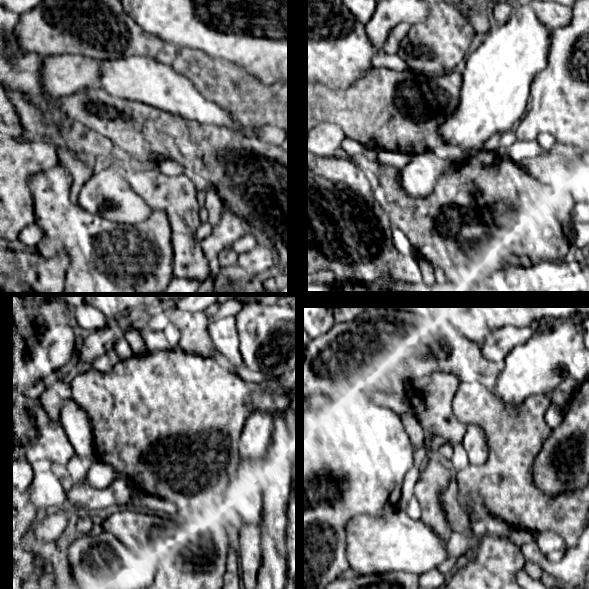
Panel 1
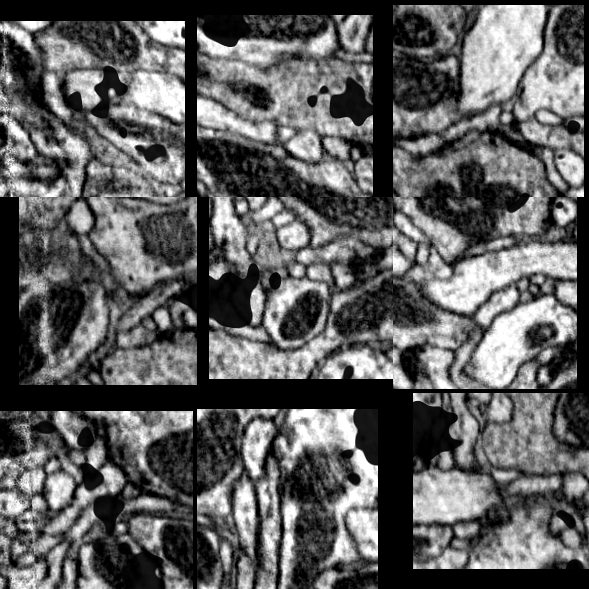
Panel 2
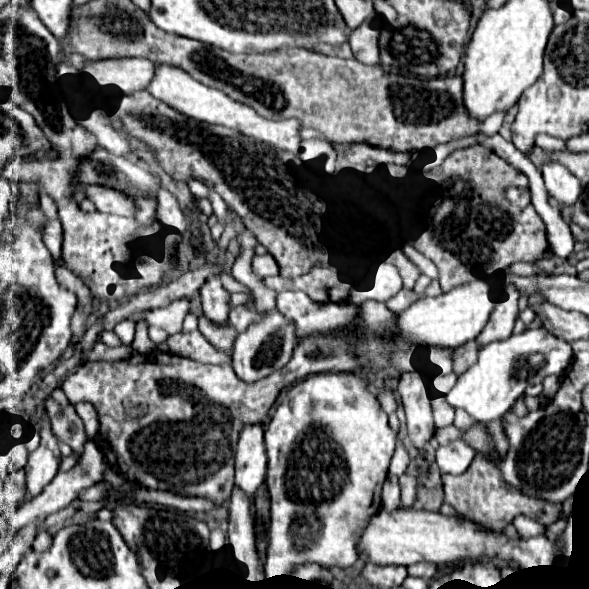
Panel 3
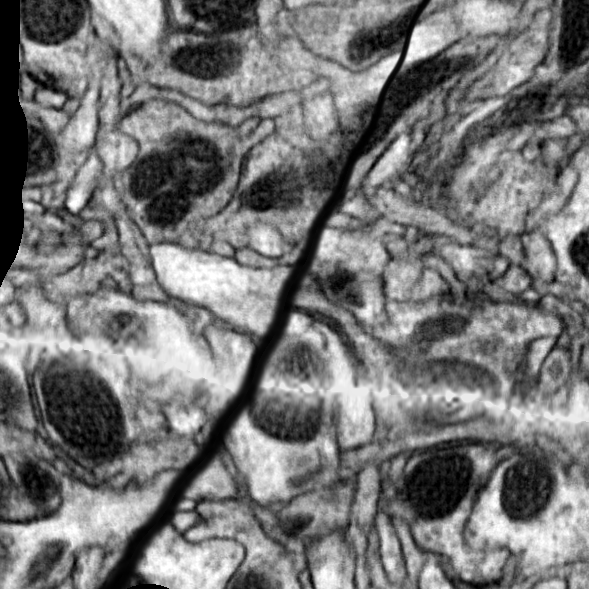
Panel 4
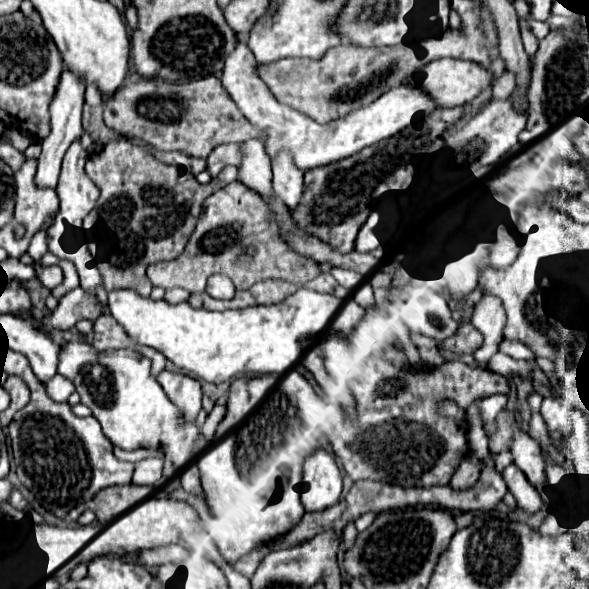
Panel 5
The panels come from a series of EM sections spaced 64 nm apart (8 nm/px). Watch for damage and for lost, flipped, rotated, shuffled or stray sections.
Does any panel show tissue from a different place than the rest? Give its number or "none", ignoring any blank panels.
none

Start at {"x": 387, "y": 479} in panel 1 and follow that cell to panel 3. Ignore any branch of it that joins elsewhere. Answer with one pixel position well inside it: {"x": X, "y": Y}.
{"x": 329, "y": 447}

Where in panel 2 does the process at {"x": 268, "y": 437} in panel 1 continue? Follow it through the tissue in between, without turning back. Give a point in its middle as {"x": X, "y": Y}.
{"x": 257, "y": 438}

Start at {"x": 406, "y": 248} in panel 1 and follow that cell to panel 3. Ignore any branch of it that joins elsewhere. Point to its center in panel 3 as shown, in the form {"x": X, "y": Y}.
{"x": 430, "y": 270}

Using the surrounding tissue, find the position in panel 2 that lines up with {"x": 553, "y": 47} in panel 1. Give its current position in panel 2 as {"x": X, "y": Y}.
{"x": 545, "y": 25}

